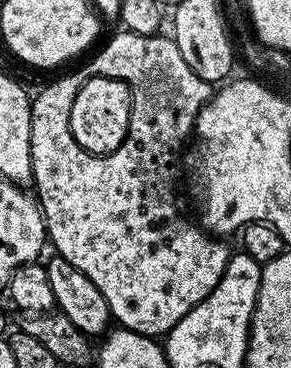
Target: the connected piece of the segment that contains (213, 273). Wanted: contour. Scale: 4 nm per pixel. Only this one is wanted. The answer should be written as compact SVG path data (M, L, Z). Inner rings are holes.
M124 30L118 33L102 46L94 60L51 81L38 96L32 97L32 187L45 213L45 230L52 251L67 258L75 270L83 270L99 286L99 294L107 298L107 306L120 327L161 338L183 314L199 306L219 286L231 255L224 239L204 231L200 223L192 224L177 205L176 160L185 148L185 139L194 135L197 115L209 100L211 84L193 73L183 54L179 54L179 46L168 35L140 36ZM96 76L125 80L133 92L129 135L117 150L106 156L96 156L79 146L69 125L75 96L88 79Z

